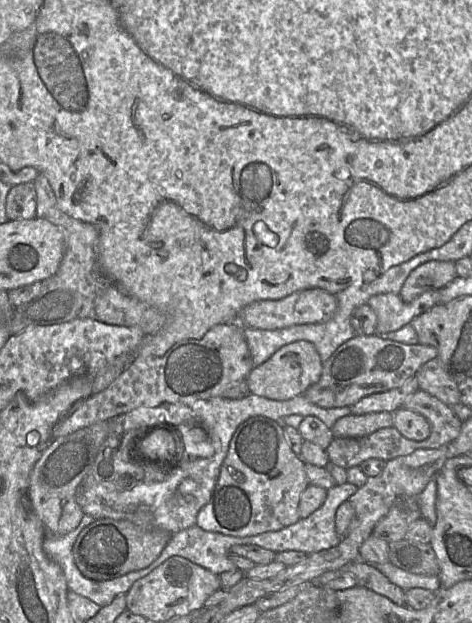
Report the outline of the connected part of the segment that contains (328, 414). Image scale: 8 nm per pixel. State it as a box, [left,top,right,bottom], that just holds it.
[75,393,349,535]

